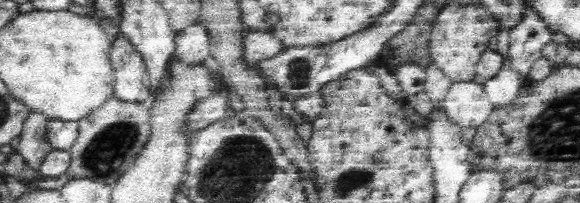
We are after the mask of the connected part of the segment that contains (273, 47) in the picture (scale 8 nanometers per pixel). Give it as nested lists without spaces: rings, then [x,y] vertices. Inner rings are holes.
[[[247,31],[243,43],[245,62],[252,67],[259,61],[274,57],[285,45],[272,33],[266,31]]]

